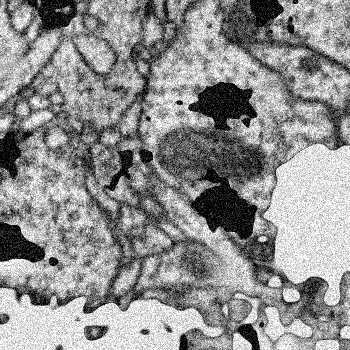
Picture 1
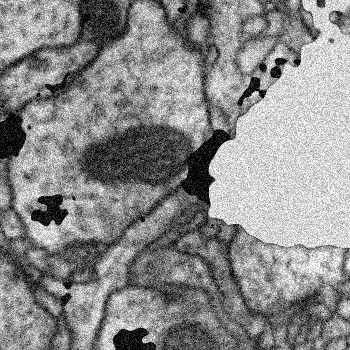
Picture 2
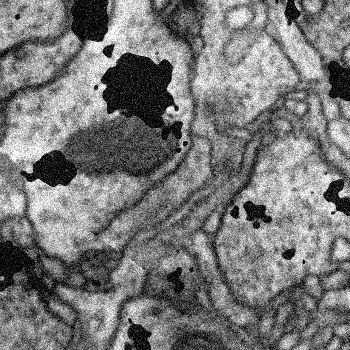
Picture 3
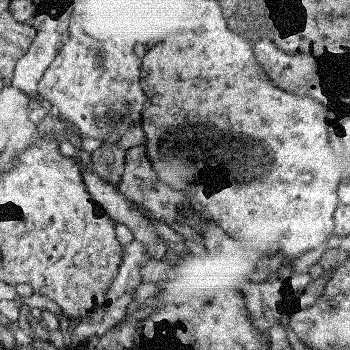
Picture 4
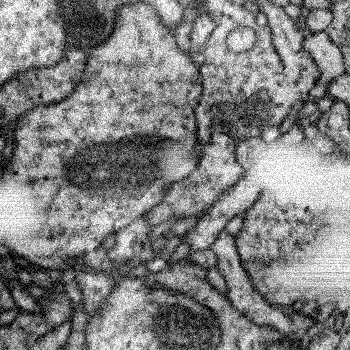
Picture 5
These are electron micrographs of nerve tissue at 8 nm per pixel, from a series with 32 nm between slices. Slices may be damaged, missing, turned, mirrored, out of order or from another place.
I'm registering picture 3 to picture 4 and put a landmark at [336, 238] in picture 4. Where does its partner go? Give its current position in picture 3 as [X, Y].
[27, 247]

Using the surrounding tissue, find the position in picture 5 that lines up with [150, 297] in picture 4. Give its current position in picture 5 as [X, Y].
[208, 285]

